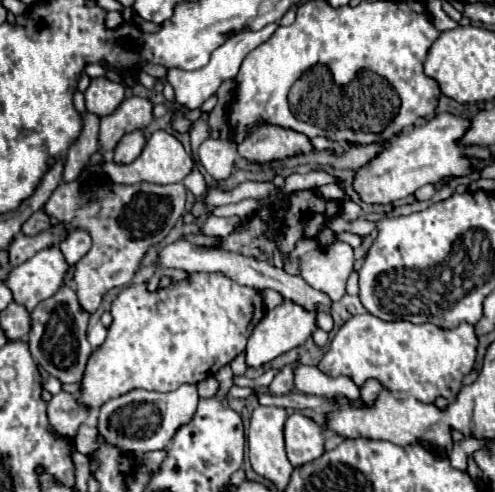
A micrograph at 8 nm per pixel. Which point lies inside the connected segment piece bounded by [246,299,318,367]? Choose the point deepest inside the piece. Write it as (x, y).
(288, 325)

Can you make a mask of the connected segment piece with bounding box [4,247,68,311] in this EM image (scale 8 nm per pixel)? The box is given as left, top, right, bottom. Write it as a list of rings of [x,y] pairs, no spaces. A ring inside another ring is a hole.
[[[46,247],[22,265],[14,267],[4,283],[12,291],[14,301],[32,311],[36,303],[52,297],[58,291],[58,287],[64,283],[66,269],[68,263],[64,261],[60,249]]]

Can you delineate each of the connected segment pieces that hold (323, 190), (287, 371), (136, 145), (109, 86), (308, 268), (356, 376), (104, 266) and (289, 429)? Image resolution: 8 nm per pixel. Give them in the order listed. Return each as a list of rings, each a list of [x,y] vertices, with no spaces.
[[[328,183],[328,185],[320,185],[314,189],[314,193],[322,199],[328,199],[328,201],[338,201],[342,203],[344,201],[344,189],[338,185],[338,183]]]
[[[298,363],[280,369],[280,373],[278,373],[278,375],[274,377],[274,381],[268,385],[268,391],[270,391],[272,395],[286,395],[286,393],[290,393],[290,391],[294,389],[294,381],[292,381],[292,377],[294,377],[294,369],[296,369],[296,365],[298,365]]]
[[[142,129],[126,133],[114,149],[114,161],[116,163],[132,163],[144,149],[144,143],[146,143],[146,137],[144,137]]]
[[[108,77],[90,79],[90,87],[84,91],[86,109],[94,115],[108,115],[112,113],[124,99],[124,85],[110,81]]]
[[[348,243],[318,247],[300,257],[300,277],[314,289],[339,301],[346,293],[348,275],[354,269],[354,253]]]
[[[362,313],[362,315],[354,315],[350,321],[346,321],[344,327],[336,333],[336,337],[332,339],[330,349],[322,357],[318,369],[330,377],[348,375],[348,377],[352,377],[352,381],[358,387],[366,379],[374,377],[384,387],[398,391],[398,393],[412,391],[412,395],[416,395],[420,401],[426,401],[426,403],[434,403],[436,397],[446,397],[448,401],[452,401],[456,397],[456,393],[460,391],[464,375],[470,373],[474,367],[476,345],[478,345],[478,339],[476,339],[474,327],[470,323],[460,323],[454,329],[442,329],[438,325],[432,325],[432,323],[422,323],[422,325],[414,325],[408,321],[388,323],[388,321],[376,319],[374,315]]]
[[[92,173],[88,179],[76,177],[70,183],[62,181],[54,189],[54,193],[50,195],[50,199],[44,205],[46,215],[56,217],[66,227],[68,233],[74,229],[84,229],[92,237],[92,249],[76,263],[76,273],[74,273],[78,301],[88,313],[96,311],[96,307],[100,305],[102,295],[106,291],[110,291],[112,287],[122,287],[132,281],[132,277],[138,271],[138,265],[144,259],[144,255],[148,253],[148,249],[152,245],[158,245],[160,241],[164,241],[164,237],[170,233],[170,229],[186,213],[186,209],[184,209],[186,193],[188,193],[188,189],[182,183],[156,185],[156,183],[142,181],[142,183],[134,183],[134,185],[118,185],[118,183],[112,183],[108,177],[104,177],[102,173]]]
[[[290,413],[284,423],[284,441],[286,455],[294,467],[310,463],[324,453],[324,427],[314,423],[312,419]]]

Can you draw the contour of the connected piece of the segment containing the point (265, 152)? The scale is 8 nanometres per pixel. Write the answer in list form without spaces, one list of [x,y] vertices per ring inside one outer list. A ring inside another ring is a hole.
[[[260,123],[258,129],[250,131],[246,139],[238,145],[240,157],[244,157],[250,163],[282,161],[312,151],[314,147],[306,135],[282,127],[272,127],[266,123]]]

